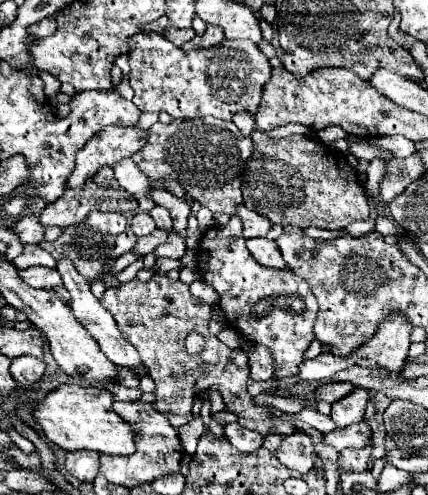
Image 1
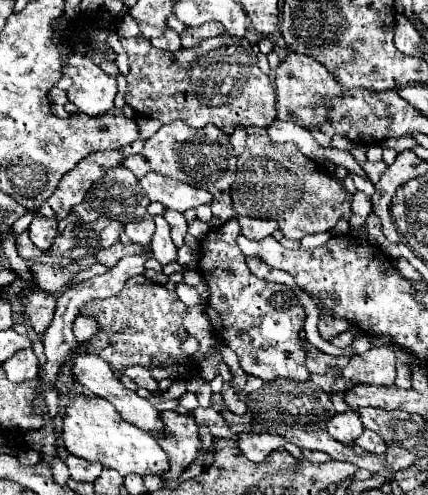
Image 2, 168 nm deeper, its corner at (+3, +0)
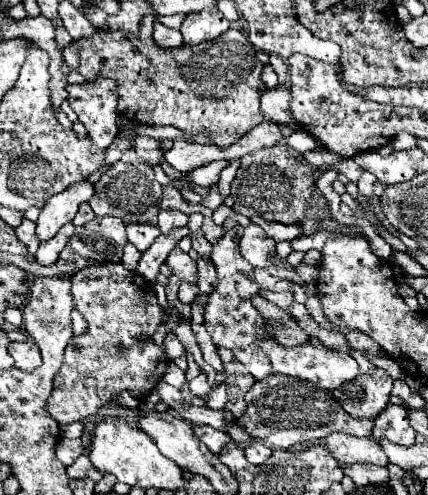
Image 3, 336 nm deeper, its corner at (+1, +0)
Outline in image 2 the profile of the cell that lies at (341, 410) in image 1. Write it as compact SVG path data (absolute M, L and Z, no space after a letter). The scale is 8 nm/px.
M345 412L345 414L337 414L329 420L327 432L331 438L339 440L341 444L355 446L355 440L363 434L363 426L361 426L357 412Z

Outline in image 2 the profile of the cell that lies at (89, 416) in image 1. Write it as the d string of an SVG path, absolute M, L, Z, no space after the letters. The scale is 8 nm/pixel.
M73 398L63 418L61 438L69 454L79 456L87 462L99 462L103 464L103 468L113 468L123 478L127 474L137 474L141 478L147 474L163 476L165 470L169 470L169 458L157 444L157 440L139 430L137 426L129 424L127 420L123 420L121 414L117 414L117 410L103 398Z

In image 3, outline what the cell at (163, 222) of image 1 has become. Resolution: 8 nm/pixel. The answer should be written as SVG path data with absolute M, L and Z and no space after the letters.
M173 248L165 260L165 264L171 268L171 272L181 278L181 280L187 280L187 282L195 282L195 274L197 274L197 268L195 268L195 262L189 258L187 252L183 252L181 248Z

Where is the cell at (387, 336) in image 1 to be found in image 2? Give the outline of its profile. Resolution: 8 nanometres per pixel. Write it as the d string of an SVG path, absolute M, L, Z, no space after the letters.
M373 346L365 354L353 356L343 368L343 378L353 384L393 386L395 382L395 350L391 346Z

